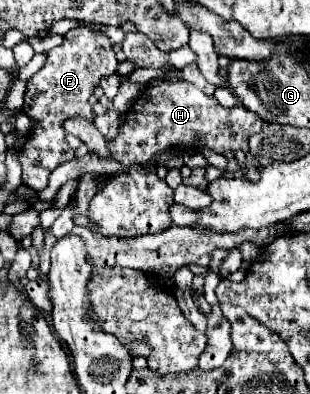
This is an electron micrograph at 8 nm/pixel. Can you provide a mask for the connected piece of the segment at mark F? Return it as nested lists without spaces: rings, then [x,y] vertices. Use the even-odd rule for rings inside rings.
[[[75,28],[65,34],[65,42],[59,48],[53,48],[47,56],[45,66],[27,82],[25,106],[23,112],[37,120],[33,134],[19,152],[19,162],[23,166],[23,184],[35,192],[41,192],[47,186],[51,170],[59,164],[73,160],[73,150],[65,140],[63,122],[73,116],[83,116],[87,120],[95,118],[95,112],[89,104],[93,88],[99,84],[101,76],[113,74],[119,62],[111,50],[111,40],[103,34],[95,34],[89,28]]]

